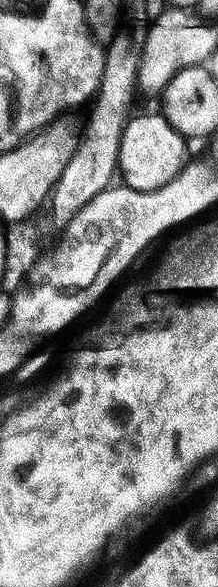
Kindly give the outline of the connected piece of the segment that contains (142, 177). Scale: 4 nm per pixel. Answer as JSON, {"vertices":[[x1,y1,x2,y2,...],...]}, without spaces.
{"vertices":[[159,112,133,116,121,137,118,173,123,184,137,191,166,187,166,183,178,176,186,164,184,145,185,138]]}

